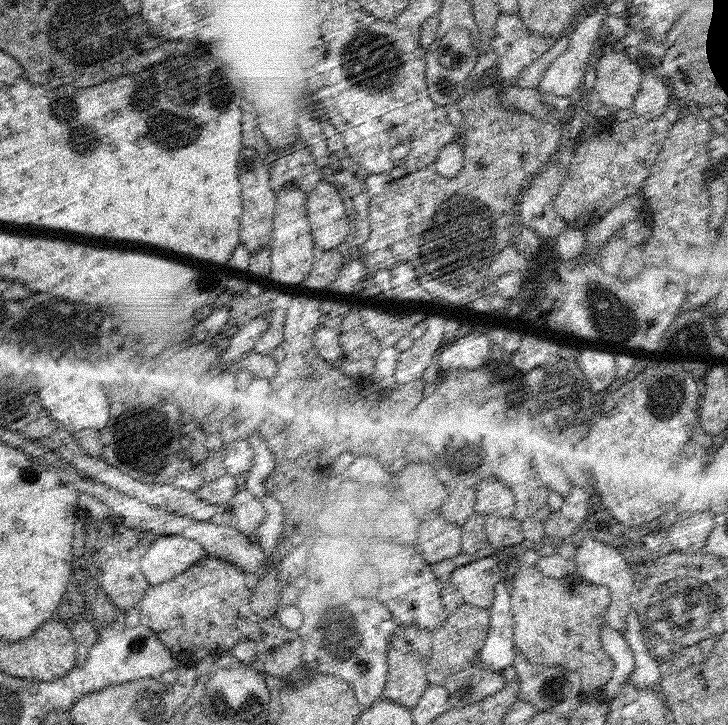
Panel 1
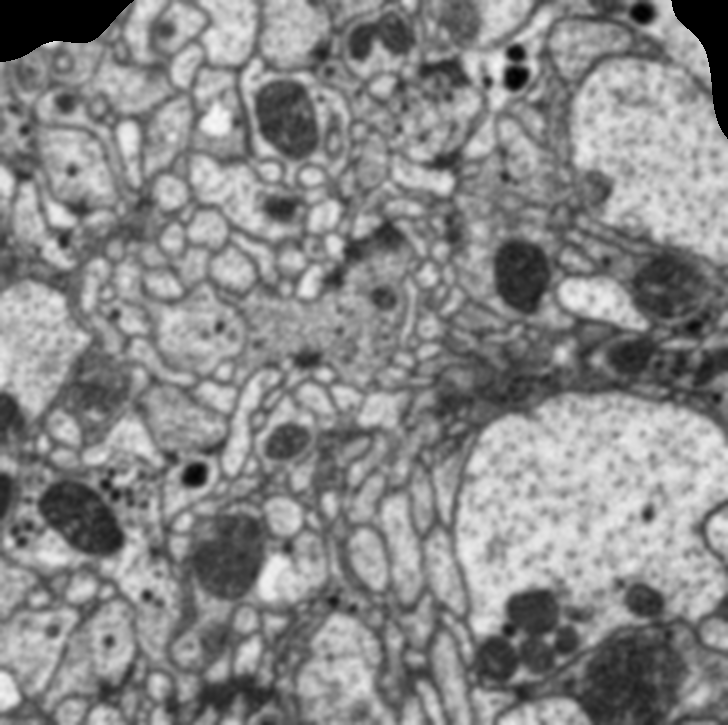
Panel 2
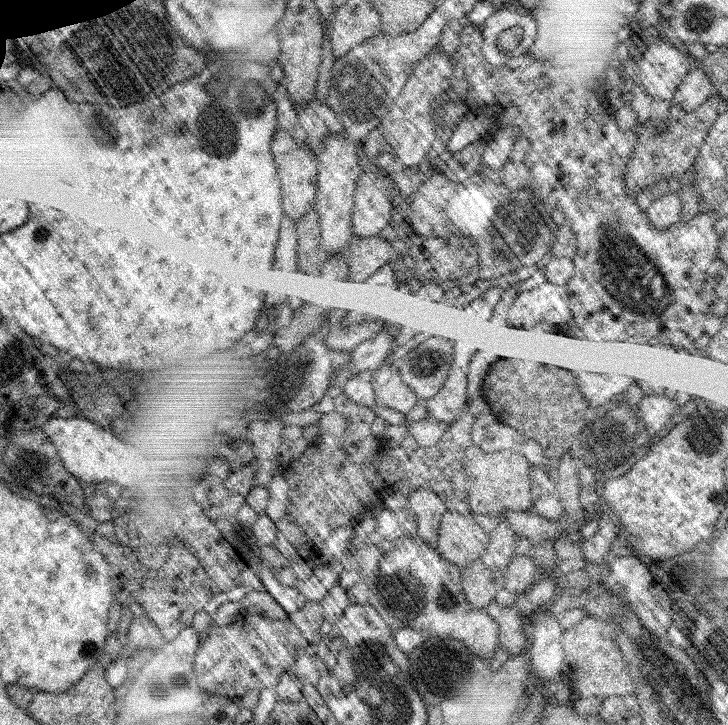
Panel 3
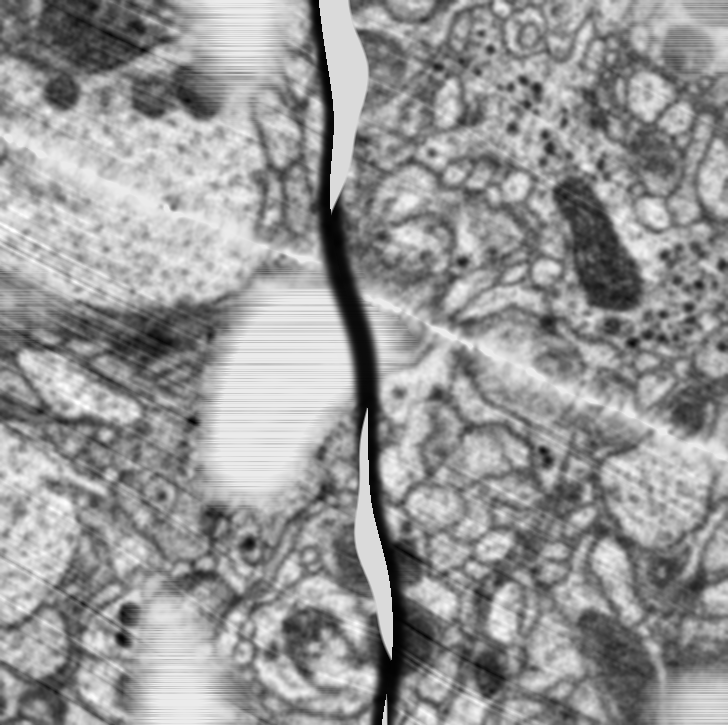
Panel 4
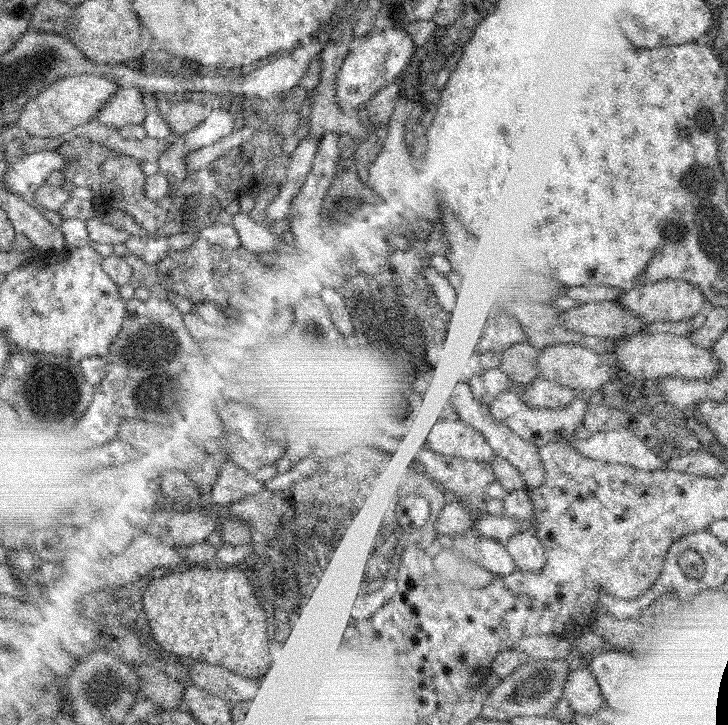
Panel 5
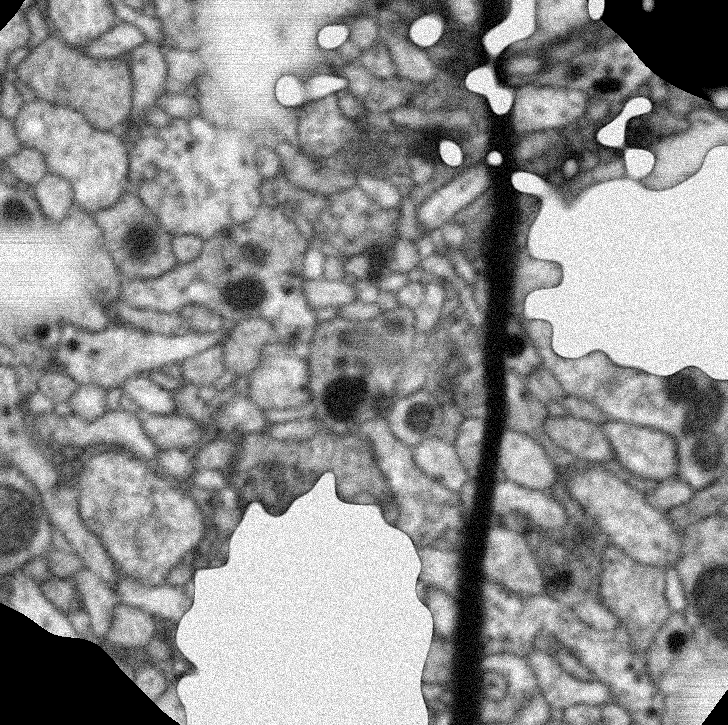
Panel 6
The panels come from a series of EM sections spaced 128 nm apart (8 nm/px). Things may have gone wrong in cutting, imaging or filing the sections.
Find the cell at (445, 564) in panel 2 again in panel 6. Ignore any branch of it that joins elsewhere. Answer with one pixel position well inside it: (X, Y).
(647, 454)

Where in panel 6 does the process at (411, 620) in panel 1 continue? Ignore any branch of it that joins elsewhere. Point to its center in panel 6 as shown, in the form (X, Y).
(250, 269)

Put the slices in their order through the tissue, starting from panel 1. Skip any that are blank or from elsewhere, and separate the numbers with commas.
1, 2, 3, 4, 5, 6

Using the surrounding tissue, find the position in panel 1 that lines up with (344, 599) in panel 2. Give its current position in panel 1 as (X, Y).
(359, 169)

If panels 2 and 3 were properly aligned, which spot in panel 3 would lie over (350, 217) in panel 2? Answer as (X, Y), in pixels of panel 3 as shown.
(335, 580)

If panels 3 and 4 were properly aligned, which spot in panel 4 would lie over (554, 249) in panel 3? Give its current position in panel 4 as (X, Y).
(539, 252)

